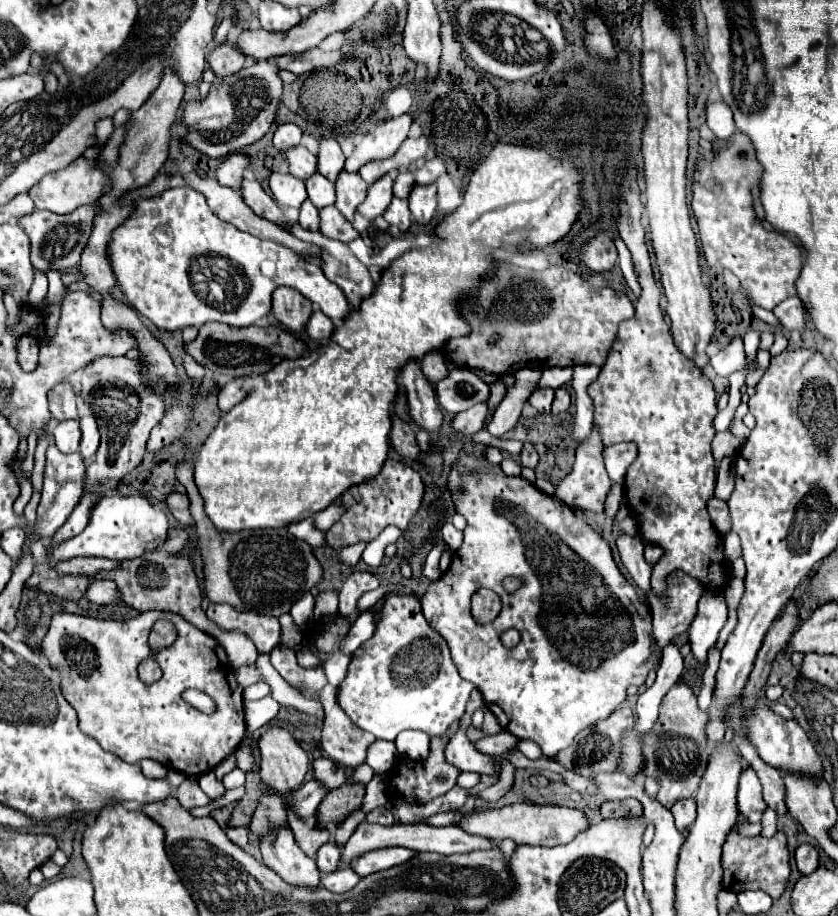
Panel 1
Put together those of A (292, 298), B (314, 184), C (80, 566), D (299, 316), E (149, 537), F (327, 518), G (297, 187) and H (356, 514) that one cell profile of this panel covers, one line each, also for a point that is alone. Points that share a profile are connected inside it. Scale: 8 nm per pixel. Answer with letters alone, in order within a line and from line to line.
A D
B
C
E
F
G
H

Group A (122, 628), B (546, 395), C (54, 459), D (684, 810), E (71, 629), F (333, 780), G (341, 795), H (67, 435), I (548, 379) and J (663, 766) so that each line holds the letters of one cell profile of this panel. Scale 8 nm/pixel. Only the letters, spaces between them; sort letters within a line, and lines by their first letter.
A E
B
C
D
F
G
H
I
J

